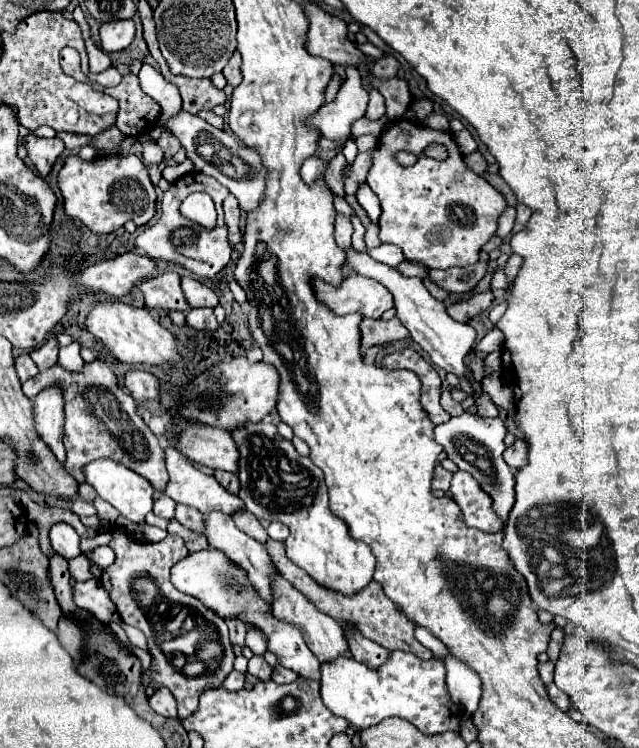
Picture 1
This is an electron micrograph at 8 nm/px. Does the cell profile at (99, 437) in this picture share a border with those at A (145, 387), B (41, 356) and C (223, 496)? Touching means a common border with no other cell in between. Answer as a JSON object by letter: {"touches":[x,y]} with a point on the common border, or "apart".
{"A":{"touches":[130,394]},"B":{"touches":[48,368]},"C":{"touches":[166,471]}}

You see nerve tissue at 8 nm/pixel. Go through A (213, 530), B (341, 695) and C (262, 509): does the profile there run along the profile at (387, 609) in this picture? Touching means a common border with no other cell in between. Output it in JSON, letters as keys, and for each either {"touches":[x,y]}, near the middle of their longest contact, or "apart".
{"A":{"touches":[256,541]},"B":{"touches":[412,653]},"C":{"touches":[316,581]}}

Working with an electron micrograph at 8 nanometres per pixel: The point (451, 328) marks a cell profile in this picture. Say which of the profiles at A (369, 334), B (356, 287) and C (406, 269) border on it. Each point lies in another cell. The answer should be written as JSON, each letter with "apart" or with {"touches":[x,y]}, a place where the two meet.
{"A":{"touches":[404,326]},"B":{"touches":[378,281]},"C":{"touches":[406,276]}}

